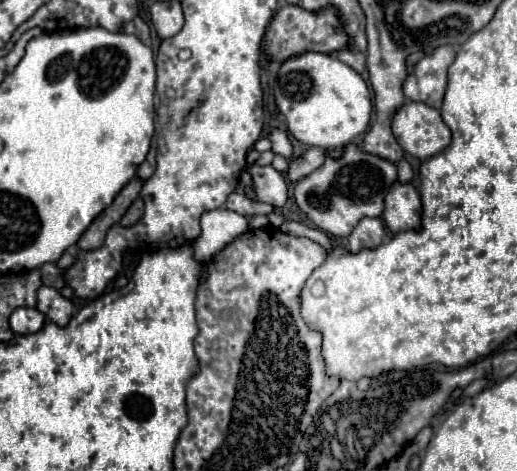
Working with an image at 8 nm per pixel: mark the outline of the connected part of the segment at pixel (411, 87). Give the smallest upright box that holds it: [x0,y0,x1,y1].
[403,44,455,108]

